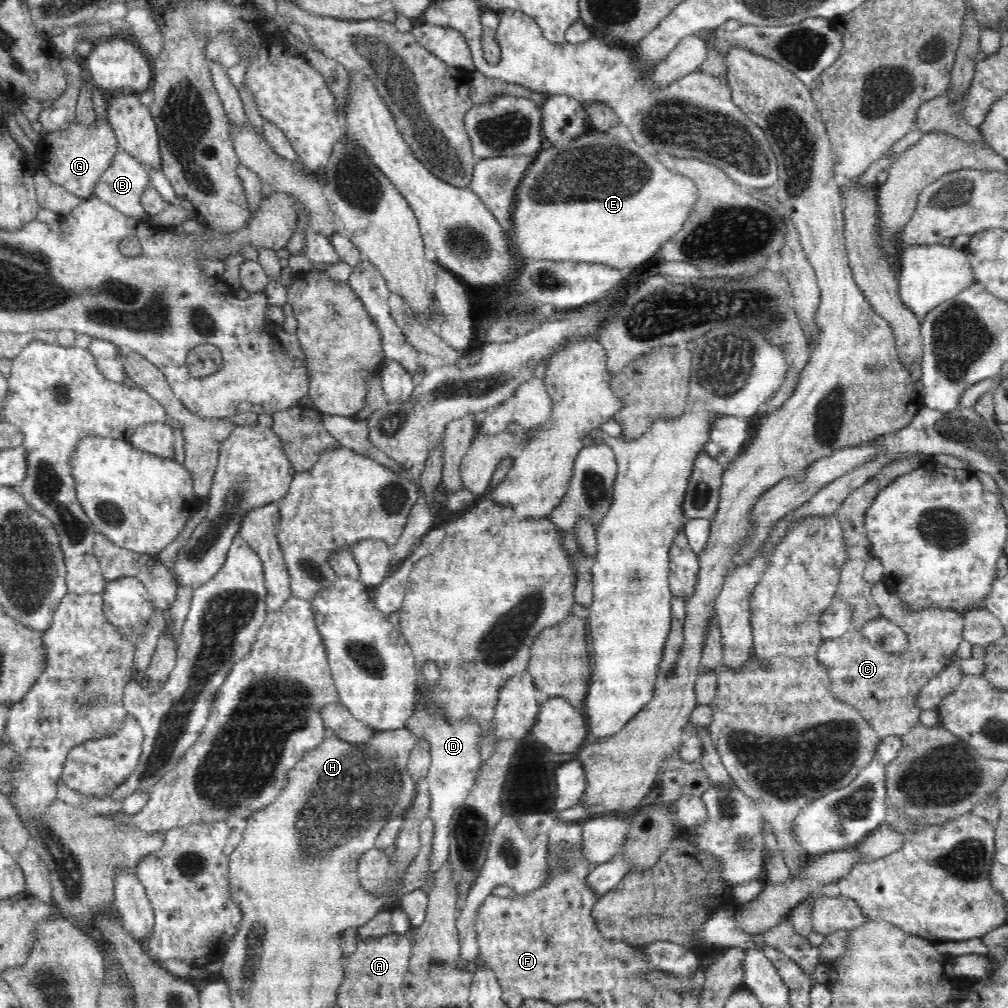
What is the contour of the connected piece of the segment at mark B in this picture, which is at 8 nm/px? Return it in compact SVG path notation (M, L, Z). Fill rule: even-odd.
M119 149L118 154L114 156L114 160L110 164L110 168L99 179L93 196L102 200L102 202L112 205L112 207L122 212L125 216L130 216L135 220L147 218L148 213L141 203L146 188L150 188L151 185L147 170L148 168L138 163L138 160Z

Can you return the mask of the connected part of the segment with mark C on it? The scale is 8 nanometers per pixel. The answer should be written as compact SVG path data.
M884 582L874 584L871 591L874 595L874 602L880 607L881 616L902 628L906 633L908 645L910 645L906 648L906 652L885 654L881 649L875 648L874 644L871 644L870 640L864 638L859 632L851 630L840 638L824 640L818 648L817 658L825 668L828 668L830 678L832 678L832 692L838 696L838 700L856 706L858 713L870 723L881 740L888 736L902 737L919 722L922 711L918 709L916 702L920 696L920 689L930 678L937 676L954 662L954 656L964 639L964 616L952 609L938 607L924 607L918 612L916 609L912 611L904 607L902 599L896 593L892 593Z

